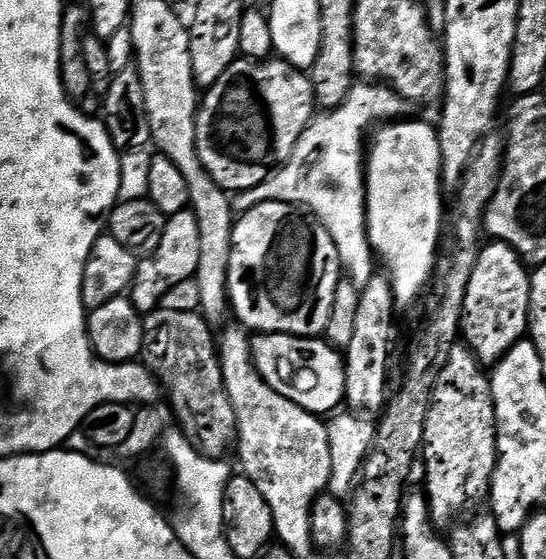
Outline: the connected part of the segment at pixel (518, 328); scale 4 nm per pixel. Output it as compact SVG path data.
M491 241L483 245L480 256L476 260L476 268L472 268L472 278L468 280L468 292L464 295L464 312L462 313L461 341L470 347L483 367L493 368L500 359L513 348L517 342L527 337L530 324L530 276L517 252L507 242Z

